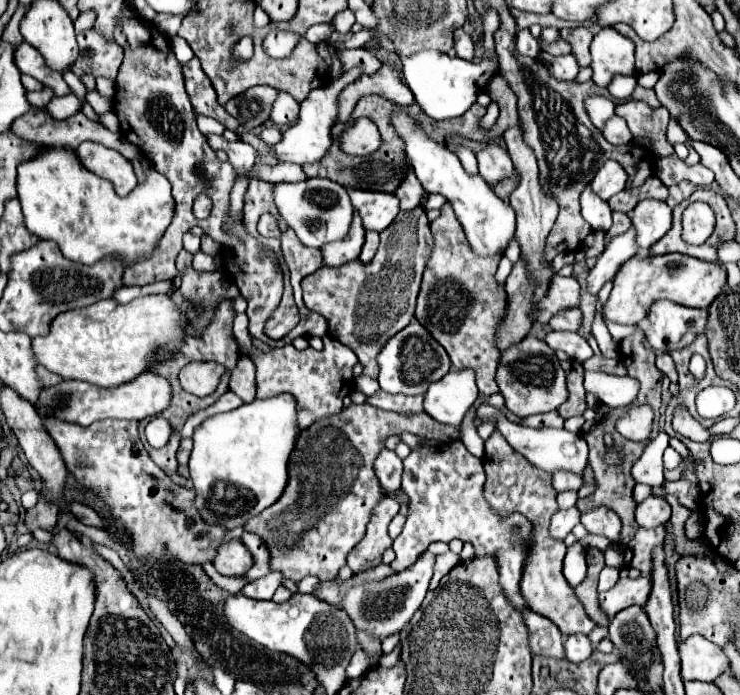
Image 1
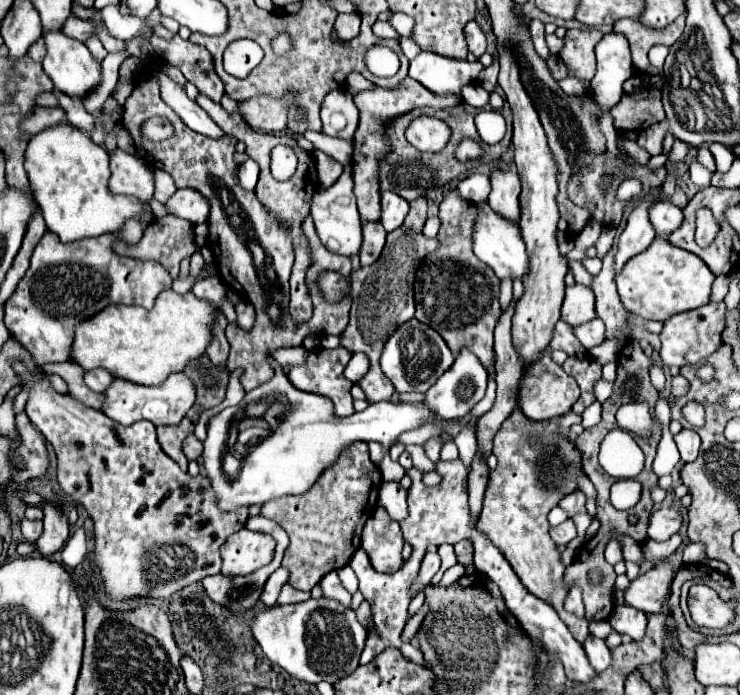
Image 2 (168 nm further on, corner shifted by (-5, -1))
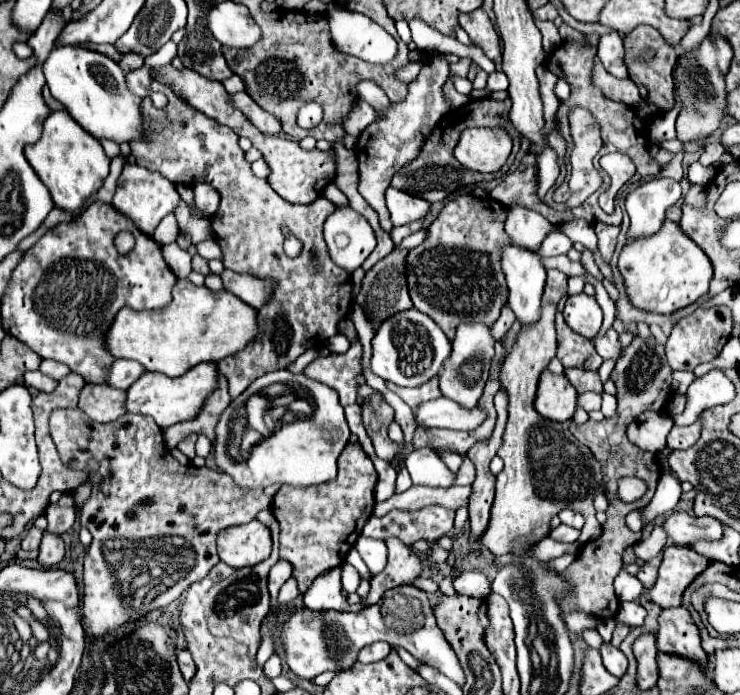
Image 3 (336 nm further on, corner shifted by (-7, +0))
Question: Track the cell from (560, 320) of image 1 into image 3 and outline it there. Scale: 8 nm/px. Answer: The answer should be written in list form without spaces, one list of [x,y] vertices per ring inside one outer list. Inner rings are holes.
[[[610,329],[600,339],[594,339],[594,347],[602,359],[614,359],[616,361],[622,355],[622,345],[620,345],[618,333],[614,329]]]

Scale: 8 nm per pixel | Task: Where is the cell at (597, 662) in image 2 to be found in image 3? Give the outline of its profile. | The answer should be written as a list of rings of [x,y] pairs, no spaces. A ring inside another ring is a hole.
[[[604,643],[604,645],[600,647],[600,653],[602,653],[602,659],[604,659],[604,667],[606,667],[612,675],[622,677],[622,675],[626,673],[626,669],[628,669],[628,659],[626,659],[626,655],[624,655],[620,649],[612,647],[610,643]]]

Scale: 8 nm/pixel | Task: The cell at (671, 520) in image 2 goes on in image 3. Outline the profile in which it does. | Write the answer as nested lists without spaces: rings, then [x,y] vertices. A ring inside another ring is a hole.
[[[676,511],[664,517],[664,529],[668,539],[676,545],[694,545],[700,539],[718,541],[722,537],[722,523],[714,517],[690,517],[684,511]]]

